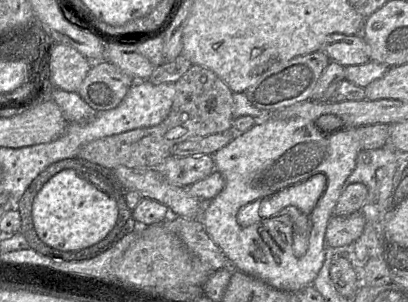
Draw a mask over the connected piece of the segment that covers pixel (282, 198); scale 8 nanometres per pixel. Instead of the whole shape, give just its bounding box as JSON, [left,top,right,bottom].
[259,174,326,218]

